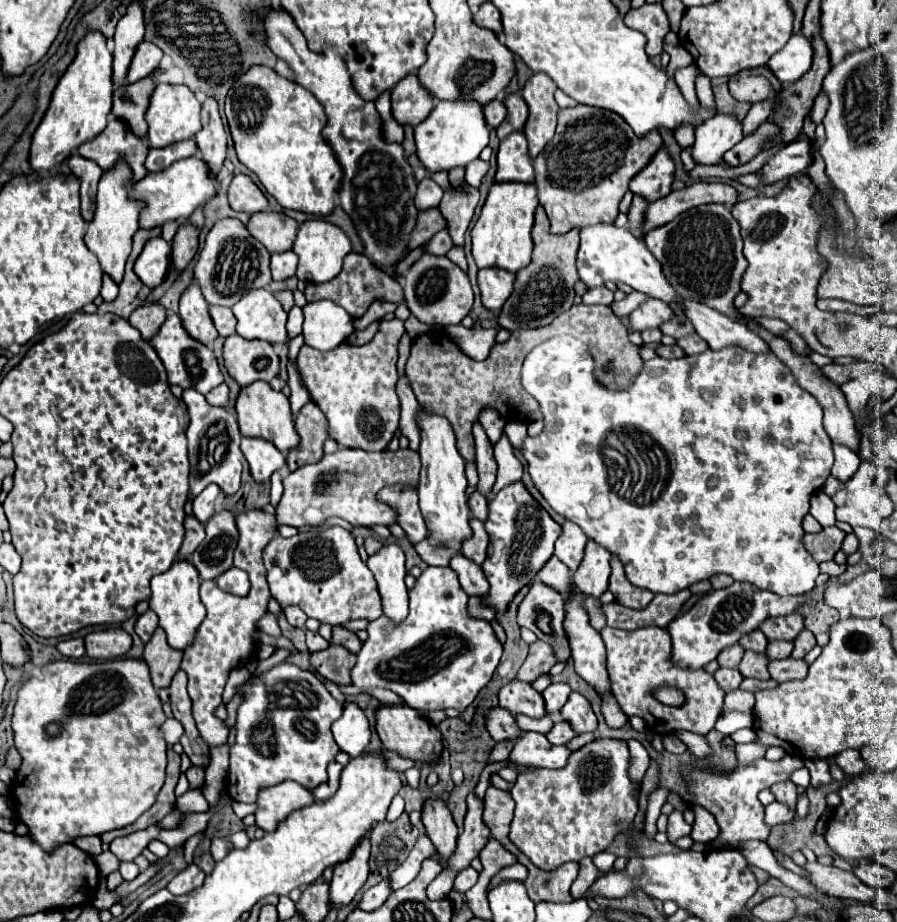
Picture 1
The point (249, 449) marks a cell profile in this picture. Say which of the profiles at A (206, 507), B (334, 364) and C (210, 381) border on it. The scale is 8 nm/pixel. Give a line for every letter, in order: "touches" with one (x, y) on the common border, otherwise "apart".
A: apart
B: apart
C: apart

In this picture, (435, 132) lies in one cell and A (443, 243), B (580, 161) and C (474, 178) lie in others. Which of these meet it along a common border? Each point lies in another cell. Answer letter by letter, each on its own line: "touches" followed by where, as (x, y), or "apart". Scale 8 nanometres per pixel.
A: apart
B: apart
C: touches (472, 161)

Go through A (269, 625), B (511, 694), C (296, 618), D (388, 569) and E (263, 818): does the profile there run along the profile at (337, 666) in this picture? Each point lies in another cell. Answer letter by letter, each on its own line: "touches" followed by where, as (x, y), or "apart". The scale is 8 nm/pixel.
A: apart
B: apart
C: apart
D: apart
E: apart

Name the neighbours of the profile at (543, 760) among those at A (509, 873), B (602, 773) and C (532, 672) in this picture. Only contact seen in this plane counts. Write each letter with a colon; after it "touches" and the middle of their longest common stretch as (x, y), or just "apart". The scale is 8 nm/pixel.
A: apart
B: touches (555, 768)
C: apart

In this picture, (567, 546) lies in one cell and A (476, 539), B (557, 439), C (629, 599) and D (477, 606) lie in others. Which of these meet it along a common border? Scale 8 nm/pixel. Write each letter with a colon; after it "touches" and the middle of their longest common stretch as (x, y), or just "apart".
A: apart
B: touches (578, 527)
C: apart
D: apart

